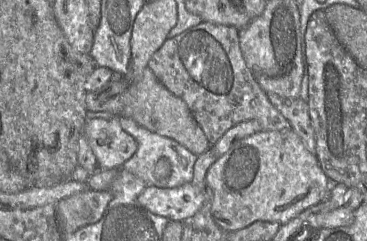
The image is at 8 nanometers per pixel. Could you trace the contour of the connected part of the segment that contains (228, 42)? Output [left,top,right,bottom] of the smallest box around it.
[147,21,292,146]

